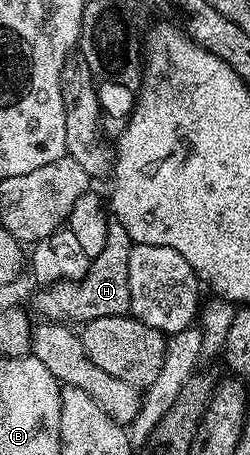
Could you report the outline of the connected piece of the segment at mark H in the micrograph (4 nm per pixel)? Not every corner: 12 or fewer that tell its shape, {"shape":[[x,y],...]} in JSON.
{"shape":[[117,218],[80,281],[38,290],[43,321],[130,314],[133,243]]}

